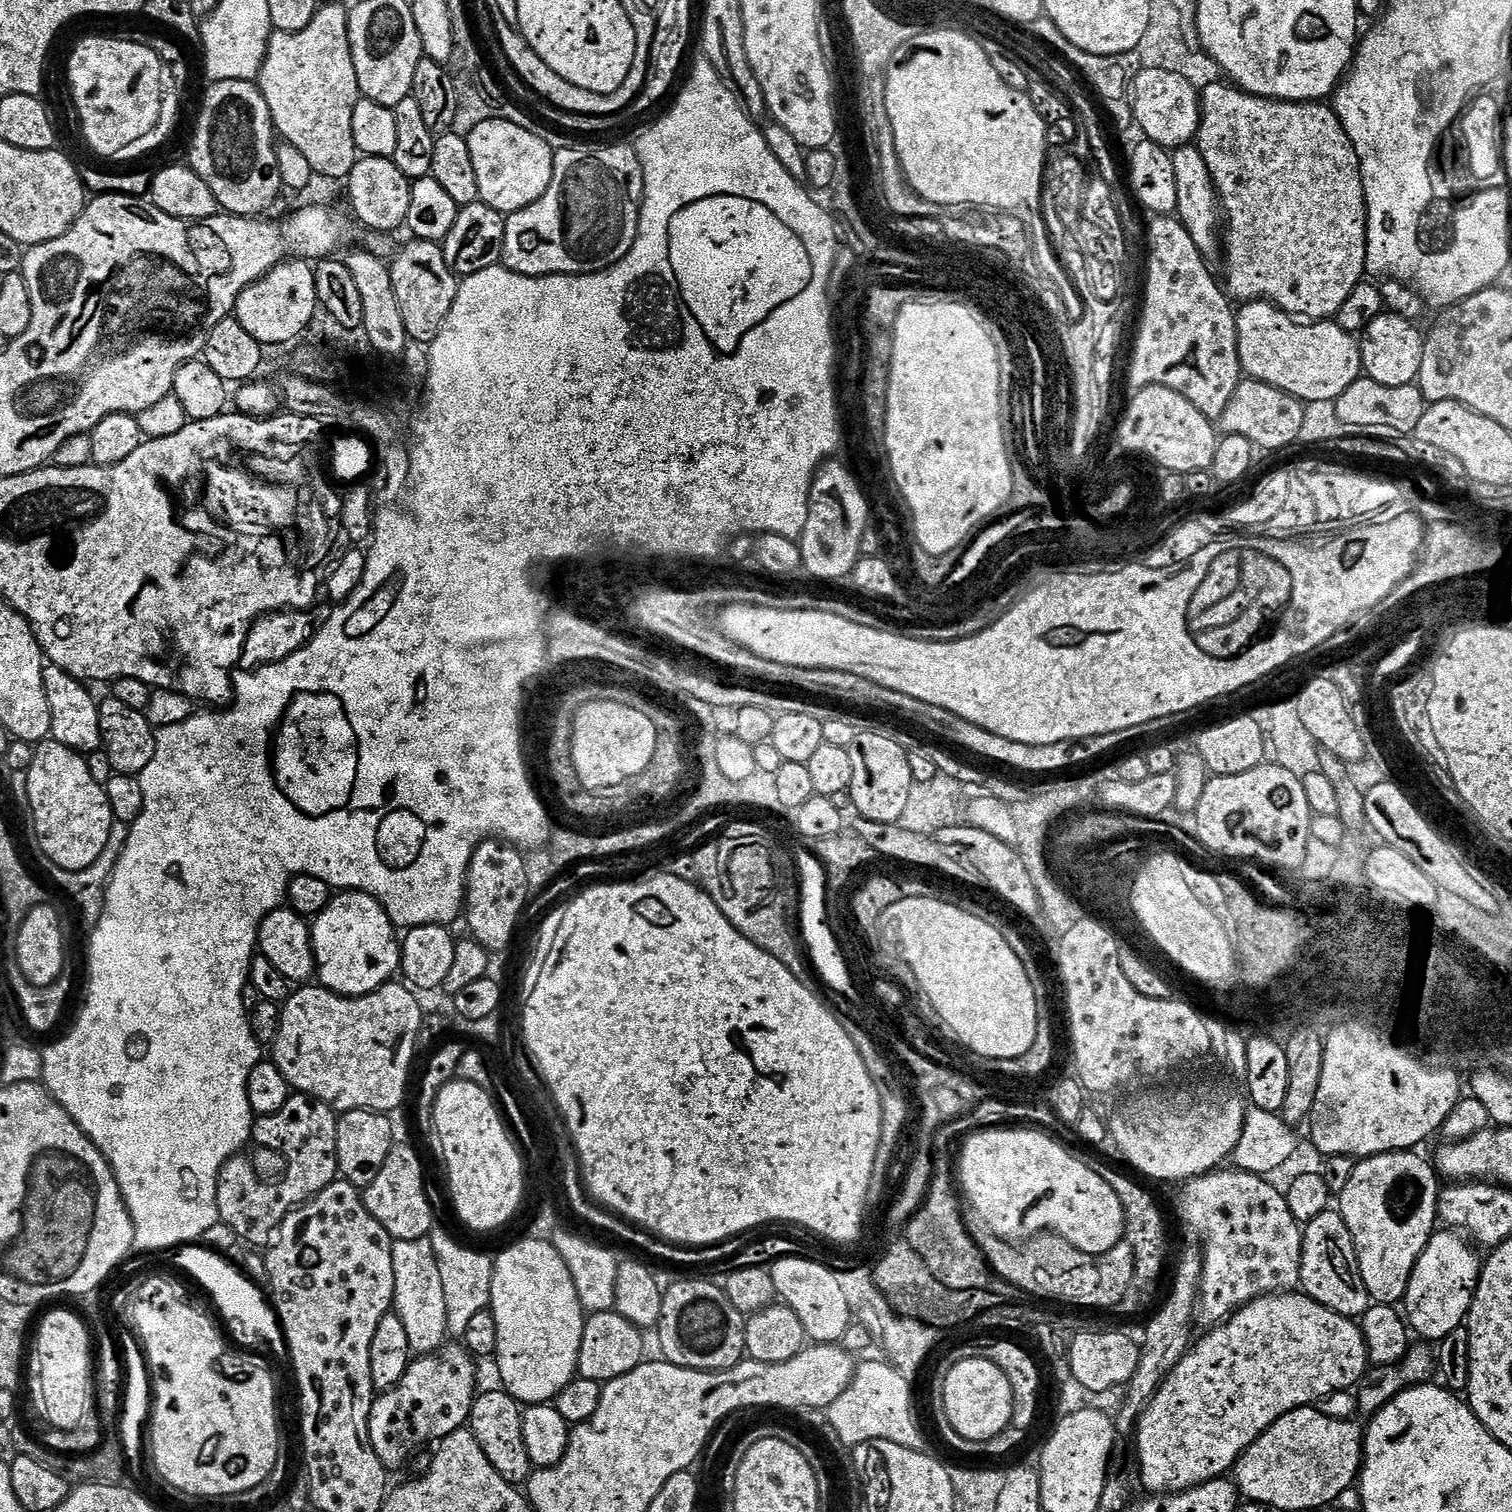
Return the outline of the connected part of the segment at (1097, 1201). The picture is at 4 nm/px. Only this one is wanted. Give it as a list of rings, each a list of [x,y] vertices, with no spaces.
[[[992,1126],[987,1130],[977,1130],[963,1141],[962,1147],[958,1152],[958,1184],[962,1189],[962,1196],[965,1201],[970,1203],[971,1211],[982,1214],[983,1223],[990,1226],[993,1233],[1005,1238],[1027,1238],[1035,1236],[1038,1232],[1050,1232],[1054,1236],[1061,1236],[1070,1246],[1082,1250],[1086,1254],[1101,1256],[1109,1252],[1113,1246],[1121,1243],[1125,1239],[1125,1202],[1121,1196],[1112,1189],[1106,1181],[1099,1177],[1098,1173],[1090,1170],[1090,1166],[1083,1159],[1071,1156],[1062,1145],[1056,1140],[1051,1140],[1044,1132],[1035,1132],[1032,1126]]]

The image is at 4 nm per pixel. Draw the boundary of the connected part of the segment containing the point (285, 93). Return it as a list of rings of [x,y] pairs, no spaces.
[[[327,4],[317,8],[306,30],[273,31],[258,87],[266,98],[279,139],[296,147],[317,177],[343,181],[358,159],[354,146],[354,106],[362,97],[348,37],[349,9]]]

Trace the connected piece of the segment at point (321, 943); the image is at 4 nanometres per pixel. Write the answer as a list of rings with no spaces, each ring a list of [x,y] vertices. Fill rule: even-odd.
[[[340,890],[332,901],[317,914],[310,924],[312,930],[312,949],[316,955],[315,975],[319,983],[339,996],[365,996],[378,990],[400,972],[400,945],[398,929],[380,901],[365,892]]]

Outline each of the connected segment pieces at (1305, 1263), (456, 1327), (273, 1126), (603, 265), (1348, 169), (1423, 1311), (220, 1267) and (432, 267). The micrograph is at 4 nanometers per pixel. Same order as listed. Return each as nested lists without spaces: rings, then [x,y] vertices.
[[[1329,1210],[1318,1214],[1318,1218],[1307,1221],[1302,1228],[1304,1241],[1302,1242],[1302,1262],[1300,1263],[1300,1283],[1303,1295],[1317,1300],[1322,1306],[1334,1310],[1338,1314],[1349,1318],[1360,1318],[1370,1307],[1370,1297],[1366,1290],[1366,1282],[1362,1282],[1362,1274],[1356,1257],[1356,1247],[1350,1238],[1350,1230],[1340,1216],[1339,1211]]]
[[[440,1226],[433,1227],[430,1239],[438,1262],[438,1274],[442,1274],[442,1294],[446,1298],[448,1336],[463,1338],[466,1334],[466,1326],[474,1318],[474,1314],[485,1311],[491,1305],[494,1260],[491,1255],[475,1252],[474,1249],[459,1244],[450,1233],[443,1232]]]
[[[292,1094],[289,1095],[288,1101],[286,1102],[286,1106],[282,1106],[282,1110],[278,1110],[274,1114],[270,1114],[269,1116],[259,1117],[252,1125],[252,1140],[255,1143],[260,1143],[262,1147],[269,1148],[272,1152],[277,1152],[278,1155],[281,1156],[282,1159],[288,1163],[288,1169],[284,1172],[284,1177],[281,1180],[263,1180],[260,1176],[255,1176],[252,1173],[252,1168],[248,1164],[243,1164],[240,1161],[240,1158],[233,1158],[228,1161],[227,1164],[224,1165],[222,1171],[220,1171],[220,1177],[218,1178],[218,1190],[216,1191],[216,1201],[218,1202],[218,1214],[220,1215],[220,1223],[225,1224],[226,1226],[230,1226],[231,1230],[234,1230],[234,1233],[237,1235],[237,1238],[240,1242],[245,1244],[248,1243],[248,1246],[254,1246],[250,1244],[264,1244],[263,1246],[271,1245],[278,1229],[280,1223],[282,1223],[294,1209],[300,1207],[300,1205],[307,1202],[307,1200],[313,1200],[319,1192],[322,1190],[326,1190],[326,1186],[330,1186],[334,1181],[338,1178],[338,1173],[340,1167],[338,1166],[338,1162],[336,1161],[336,1122],[338,1116],[337,1113],[333,1112],[332,1107],[329,1106],[326,1102],[322,1102],[321,1100],[315,1100],[312,1096],[306,1096],[303,1094]]]
[[[631,143],[557,148],[554,174],[546,194],[505,219],[503,267],[527,276],[589,276],[604,272],[630,254],[640,233],[640,207],[643,205],[644,171]]]
[[[1223,83],[1224,84],[1208,84],[1205,88],[1202,88],[1202,95],[1200,97],[1200,130],[1196,133],[1195,143],[1198,145],[1202,158],[1210,170],[1212,180],[1216,184],[1216,195],[1219,203],[1222,205],[1223,215],[1226,217],[1226,231],[1223,233],[1223,236],[1225,235],[1224,248],[1228,251],[1228,284],[1226,280],[1227,295],[1236,302],[1267,302],[1269,304],[1274,304],[1277,308],[1287,312],[1288,315],[1293,318],[1307,318],[1312,322],[1327,321],[1329,318],[1335,317],[1336,313],[1342,310],[1342,304],[1350,298],[1352,291],[1362,283],[1366,276],[1364,263],[1366,262],[1366,246],[1368,245],[1368,203],[1364,197],[1364,183],[1362,182],[1362,174],[1360,173],[1360,159],[1358,158],[1358,154],[1354,150],[1354,146],[1350,142],[1346,130],[1340,125],[1340,120],[1331,107],[1325,106],[1320,102],[1313,102],[1310,104],[1289,104],[1283,100],[1264,100],[1260,96],[1251,96],[1248,92],[1240,91],[1239,88],[1233,86],[1231,83]]]
[[[1437,1230],[1432,1233],[1430,1239],[1428,1239],[1428,1245],[1426,1246],[1426,1250],[1422,1250],[1422,1254],[1418,1258],[1418,1262],[1414,1266],[1414,1270],[1412,1271],[1412,1277],[1410,1278],[1410,1282],[1408,1283],[1408,1292],[1405,1294],[1404,1299],[1402,1301],[1403,1307],[1408,1307],[1408,1312],[1406,1311],[1406,1323],[1411,1329],[1413,1333],[1416,1332],[1421,1341],[1424,1342],[1439,1342],[1444,1340],[1451,1331],[1455,1330],[1455,1328],[1463,1325],[1468,1318],[1468,1311],[1470,1310],[1470,1306],[1472,1305],[1472,1299],[1474,1298],[1474,1294],[1476,1293],[1476,1283],[1480,1281],[1480,1270],[1482,1267],[1482,1260],[1481,1257],[1476,1257],[1476,1252],[1474,1249],[1471,1248],[1469,1241],[1465,1239],[1463,1235],[1459,1231],[1456,1230]]]
[[[200,1244],[183,1247],[177,1255],[179,1255],[177,1264],[208,1292],[226,1319],[264,1338],[274,1349],[280,1351],[285,1349],[286,1344],[282,1337],[279,1317],[267,1297],[262,1296],[261,1287],[254,1280],[222,1259],[225,1257],[221,1253]]]
[[[409,239],[409,244],[390,260],[394,295],[398,297],[398,310],[406,325],[406,334],[413,345],[431,345],[432,339],[440,333],[454,298],[460,289],[460,280],[446,262],[443,247],[434,240]]]

